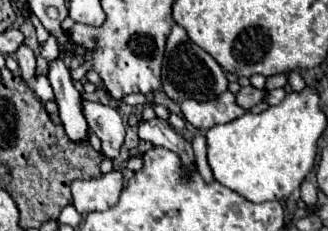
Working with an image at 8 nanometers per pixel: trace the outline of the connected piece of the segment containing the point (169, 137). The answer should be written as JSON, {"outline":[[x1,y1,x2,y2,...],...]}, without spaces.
{"outline":[[153,118,149,122,141,122,139,124,139,138,147,140,147,142,151,142,155,146,169,148,175,154,179,154,181,168,183,168,183,180,187,180,197,170,195,152,191,148,191,142,187,142,181,134,177,134,167,120]]}

